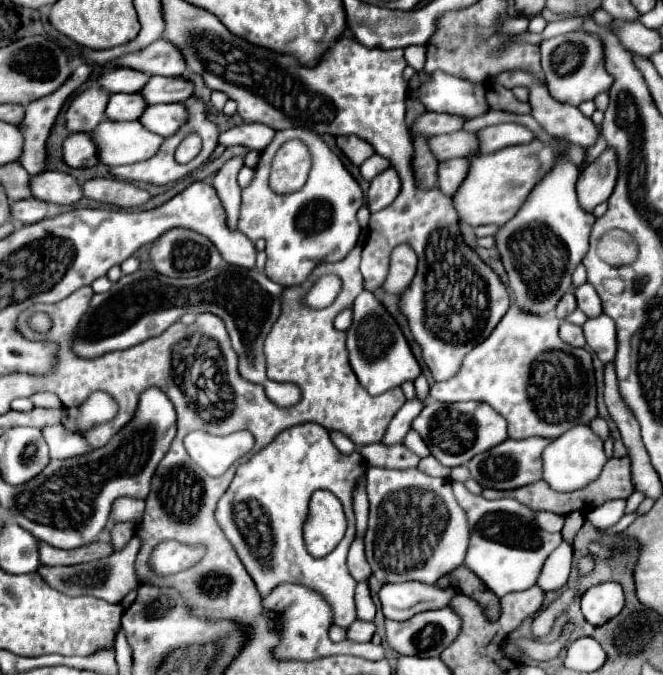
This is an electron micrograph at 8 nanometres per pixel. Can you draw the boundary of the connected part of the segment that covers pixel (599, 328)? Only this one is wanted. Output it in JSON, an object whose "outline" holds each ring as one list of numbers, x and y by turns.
{"outline":[[607,314,589,318,583,324,583,334,585,334,587,344,593,348,593,352,599,356,603,364,615,360,615,348,617,348,615,322]]}

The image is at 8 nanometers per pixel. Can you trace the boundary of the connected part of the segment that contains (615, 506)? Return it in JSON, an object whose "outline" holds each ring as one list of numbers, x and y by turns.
{"outline":[[611,500,611,502,605,502,603,506,593,508,587,514,587,518,593,520,597,528,611,528,623,518,623,514,625,514,625,500]]}

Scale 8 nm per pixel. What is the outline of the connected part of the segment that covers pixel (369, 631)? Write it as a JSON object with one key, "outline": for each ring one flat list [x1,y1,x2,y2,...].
{"outline":[[355,620,355,624,347,628,347,638,353,642,371,642,373,634,375,634,375,624,365,620]]}

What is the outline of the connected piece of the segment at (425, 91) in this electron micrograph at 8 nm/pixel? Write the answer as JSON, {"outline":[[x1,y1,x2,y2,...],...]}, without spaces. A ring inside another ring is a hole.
{"outline":[[435,72,435,76,431,76,429,82,413,90,411,96,419,98,425,110,431,112,447,112,467,118,475,118,487,112,485,84,471,84,443,72],[433,96,443,100,437,100]]}

